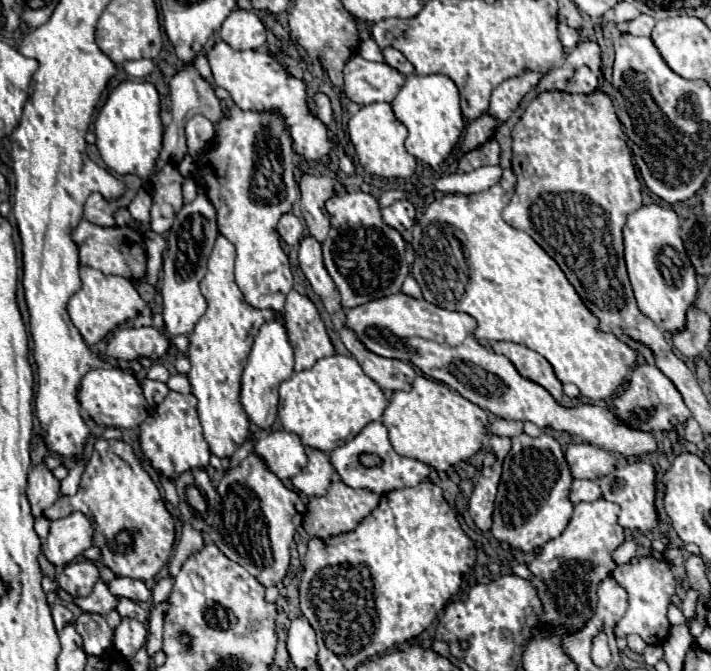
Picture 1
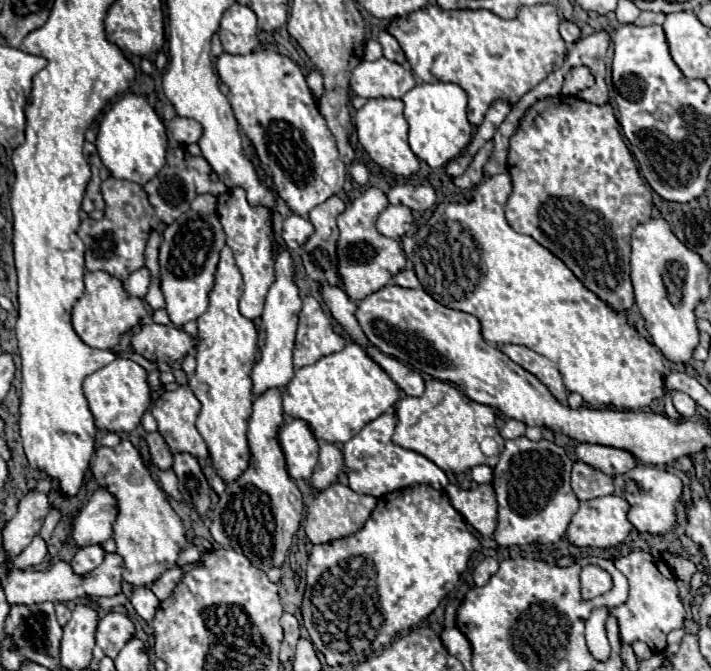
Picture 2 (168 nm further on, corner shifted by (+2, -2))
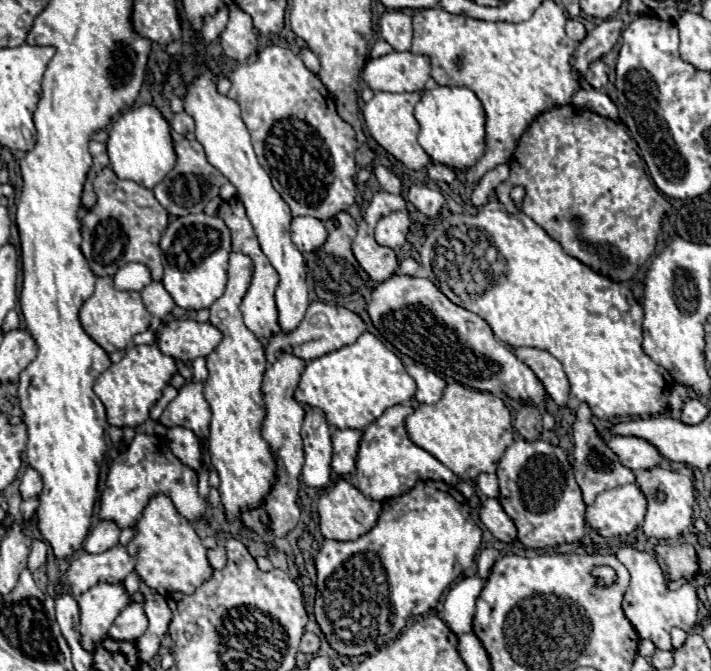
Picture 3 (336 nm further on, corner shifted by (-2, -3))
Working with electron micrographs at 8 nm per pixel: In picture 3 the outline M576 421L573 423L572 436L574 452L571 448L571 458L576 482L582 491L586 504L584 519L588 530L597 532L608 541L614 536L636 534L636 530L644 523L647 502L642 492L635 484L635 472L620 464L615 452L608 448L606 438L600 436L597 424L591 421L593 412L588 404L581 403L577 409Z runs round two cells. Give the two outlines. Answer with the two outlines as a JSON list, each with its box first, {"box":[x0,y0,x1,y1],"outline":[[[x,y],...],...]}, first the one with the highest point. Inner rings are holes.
[{"box":[571,403,635,505],"outline":[[[581,403],[573,411],[577,415],[576,421],[573,423],[571,436],[571,439],[574,439],[574,452],[571,448],[573,470],[585,504],[592,505],[601,492],[635,483],[635,472],[620,464],[615,452],[608,448],[604,434],[603,438],[598,434],[598,430],[595,428],[598,426],[591,421],[593,412],[591,412],[588,404]]]},{"box":[584,483,646,541],"outline":[[[631,483],[598,494],[592,505],[586,505],[584,519],[588,530],[612,541],[614,536],[636,534],[646,511],[646,499],[638,486]]]}]

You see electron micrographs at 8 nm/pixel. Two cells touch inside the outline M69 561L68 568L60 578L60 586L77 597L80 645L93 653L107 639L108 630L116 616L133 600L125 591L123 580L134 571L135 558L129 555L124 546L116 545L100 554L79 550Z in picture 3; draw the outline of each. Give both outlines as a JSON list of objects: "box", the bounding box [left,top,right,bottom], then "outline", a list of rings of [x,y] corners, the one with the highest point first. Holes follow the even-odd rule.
[{"box":[60,545,135,597],"outline":[[[116,545],[100,554],[79,550],[69,561],[68,568],[60,578],[60,586],[75,597],[103,582],[123,583],[135,566],[135,558],[122,545]]]},{"box":[77,583,133,652],"outline":[[[100,583],[77,597],[79,607],[80,645],[94,652],[103,640],[116,616],[133,599],[125,591],[123,583]]]}]

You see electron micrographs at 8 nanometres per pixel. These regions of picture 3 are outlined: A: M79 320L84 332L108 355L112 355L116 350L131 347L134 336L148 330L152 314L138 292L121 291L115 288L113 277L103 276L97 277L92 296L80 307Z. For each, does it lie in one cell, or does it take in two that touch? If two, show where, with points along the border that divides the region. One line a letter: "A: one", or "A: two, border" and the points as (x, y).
A: one

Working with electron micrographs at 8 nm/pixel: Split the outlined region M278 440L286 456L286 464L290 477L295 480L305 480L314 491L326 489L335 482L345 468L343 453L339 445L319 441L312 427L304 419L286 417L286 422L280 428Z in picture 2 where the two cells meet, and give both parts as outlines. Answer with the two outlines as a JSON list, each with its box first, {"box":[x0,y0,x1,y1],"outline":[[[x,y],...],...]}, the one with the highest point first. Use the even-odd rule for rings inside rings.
[{"box":[278,417,320,481],"outline":[[[286,417],[285,424],[280,428],[278,440],[286,456],[290,477],[309,481],[318,463],[320,444],[309,423],[304,419]]]},{"box":[307,441,344,491],"outline":[[[320,441],[319,458],[312,472],[312,478],[307,481],[314,491],[326,489],[335,482],[338,475],[344,470],[343,453],[339,445]]]}]

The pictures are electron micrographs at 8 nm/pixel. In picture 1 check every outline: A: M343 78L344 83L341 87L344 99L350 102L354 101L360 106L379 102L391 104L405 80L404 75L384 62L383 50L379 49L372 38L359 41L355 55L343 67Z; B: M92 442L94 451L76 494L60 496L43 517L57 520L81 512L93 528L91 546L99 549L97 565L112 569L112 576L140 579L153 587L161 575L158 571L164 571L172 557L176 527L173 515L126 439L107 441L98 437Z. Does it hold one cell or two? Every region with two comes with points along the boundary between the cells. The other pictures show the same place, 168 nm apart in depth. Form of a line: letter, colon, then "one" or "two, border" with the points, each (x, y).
A: two, border (355, 55), (358, 54), (367, 60), (383, 62)
B: one

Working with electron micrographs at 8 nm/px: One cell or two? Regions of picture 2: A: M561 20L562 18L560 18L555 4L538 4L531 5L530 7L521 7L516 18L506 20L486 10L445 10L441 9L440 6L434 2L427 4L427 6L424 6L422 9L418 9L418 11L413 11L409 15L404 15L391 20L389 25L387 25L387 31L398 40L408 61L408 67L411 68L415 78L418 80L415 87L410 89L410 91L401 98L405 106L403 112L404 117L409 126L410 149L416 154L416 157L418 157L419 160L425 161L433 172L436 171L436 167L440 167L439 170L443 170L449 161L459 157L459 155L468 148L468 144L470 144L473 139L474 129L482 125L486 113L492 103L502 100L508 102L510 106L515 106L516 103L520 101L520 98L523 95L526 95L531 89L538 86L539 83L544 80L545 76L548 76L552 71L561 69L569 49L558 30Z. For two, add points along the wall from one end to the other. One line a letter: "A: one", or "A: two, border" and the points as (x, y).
A: two, border (418, 81), (449, 81), (457, 84), (466, 94), (467, 120), (474, 128)

